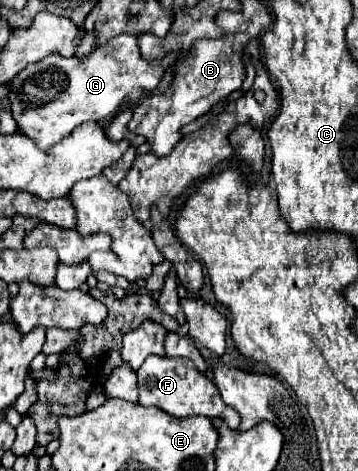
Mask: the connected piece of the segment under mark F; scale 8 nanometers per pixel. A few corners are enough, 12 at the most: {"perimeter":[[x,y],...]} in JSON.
{"perimeter":[[150,355],[138,403],[178,419],[228,407],[190,359]]}

